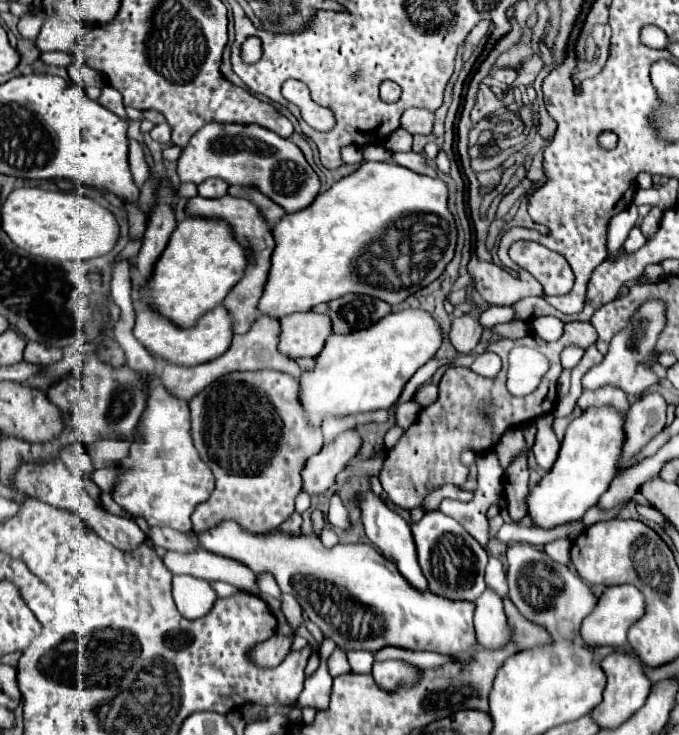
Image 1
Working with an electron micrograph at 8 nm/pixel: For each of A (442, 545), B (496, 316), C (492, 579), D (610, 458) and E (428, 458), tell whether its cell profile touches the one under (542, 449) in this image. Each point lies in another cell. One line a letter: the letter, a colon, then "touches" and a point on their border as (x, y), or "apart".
A: apart
B: apart
C: apart
D: touches (555, 460)
E: touches (542, 415)

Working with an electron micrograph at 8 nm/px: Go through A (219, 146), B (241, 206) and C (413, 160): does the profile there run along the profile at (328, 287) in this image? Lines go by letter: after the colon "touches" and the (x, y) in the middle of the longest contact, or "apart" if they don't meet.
A: touches (307, 206)
B: touches (269, 269)
C: touches (413, 170)

